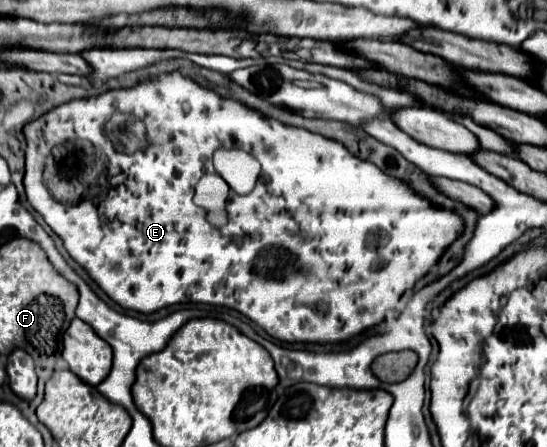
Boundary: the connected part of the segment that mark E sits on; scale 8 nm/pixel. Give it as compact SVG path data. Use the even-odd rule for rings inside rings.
M179 71L173 73L161 73L155 77L149 77L145 81L139 81L137 85L129 87L129 89L111 89L105 91L97 97L87 97L87 99L73 99L67 101L63 105L53 107L51 111L47 111L45 115L41 115L39 119L35 119L31 123L33 127L29 127L29 123L23 127L25 135L27 135L27 149L25 149L25 193L27 193L27 201L31 203L31 207L45 219L45 223L63 239L63 245L67 249L67 253L89 273L89 277L123 309L133 309L139 313L155 313L163 307L169 305L177 305L177 303L205 303L205 305L219 305L219 307L229 307L235 309L239 313L243 313L245 317L249 317L253 323L257 323L261 329L265 329L271 337L279 339L279 341L287 341L287 343L339 343L339 341L347 341L359 333L363 333L369 327L375 327L379 323L383 323L387 319L387 313L393 311L395 303L401 299L401 295L405 291L411 291L415 287L415 283L429 273L429 269L433 265L437 265L437 261L441 259L441 255L445 253L445 249L463 235L465 231L465 223L463 217L447 207L435 207L433 203L429 203L425 197L421 197L417 191L411 189L411 185L403 179L391 177L387 173L383 173L377 165L373 165L371 161L363 161L359 157L355 157L351 151L345 149L345 145L341 145L335 139L327 139L319 133L311 133L303 127L293 127L293 125L285 125L273 117L265 117L263 113L243 105L237 99L225 99L219 97L217 91L207 89L199 83L195 83L191 77L181 75ZM115 111L121 113L131 113L137 119L141 119L145 123L145 139L147 139L147 147L143 151L135 151L133 155L127 153L119 153L113 149L113 143L107 139L105 135L105 123L111 119L111 115ZM47 133L57 133L59 137L77 137L77 139L89 139L95 147L101 147L103 153L109 159L109 185L111 189L107 191L107 197L101 199L99 203L81 203L81 205L63 205L59 201L55 201L49 191L45 189L45 185L41 183L41 173L43 173L43 163L45 157L49 155L49 147L47 147ZM219 147L241 147L243 151L251 153L263 167L261 171L261 185L257 185L249 195L241 197L237 193L231 193L227 203L235 203L235 211L227 211L229 213L229 221L225 227L215 229L209 221L207 221L207 211L197 207L193 202L193 187L203 175L206 174L205 165L213 165L211 155L215 149ZM263 251L263 271L255 271L257 259L261 257ZM301 267L309 267L311 275L297 275L301 273Z

